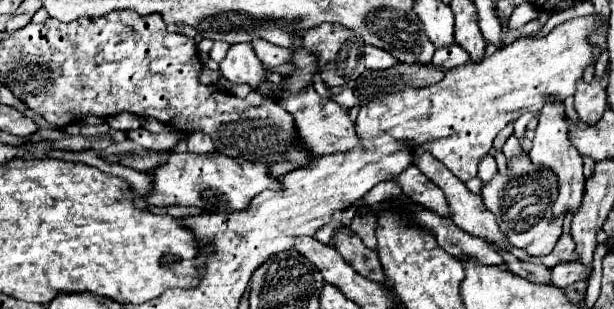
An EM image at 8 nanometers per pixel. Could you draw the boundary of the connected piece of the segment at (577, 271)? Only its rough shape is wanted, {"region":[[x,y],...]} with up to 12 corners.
{"region":[[580,261],[552,267],[554,287],[568,287],[584,281],[592,269]]}

